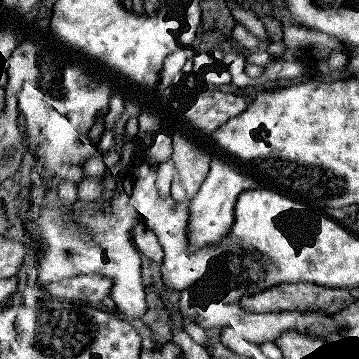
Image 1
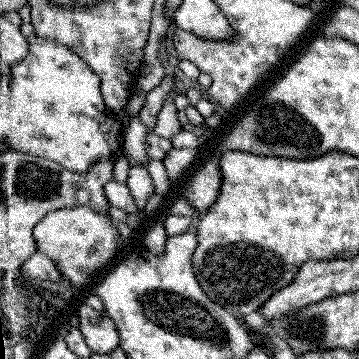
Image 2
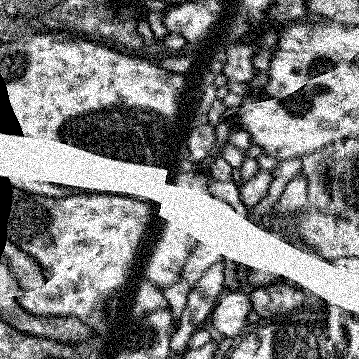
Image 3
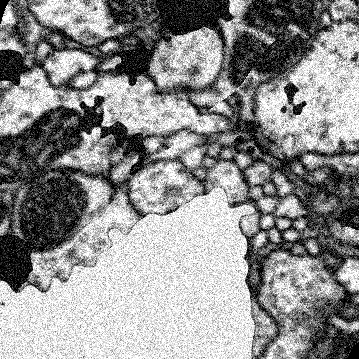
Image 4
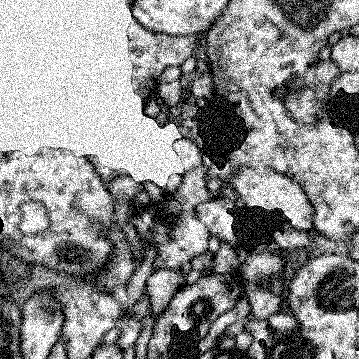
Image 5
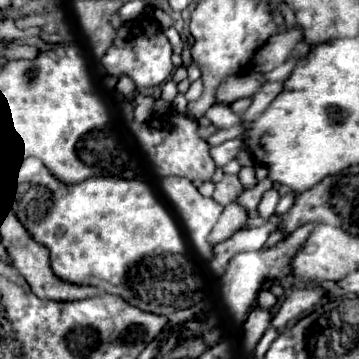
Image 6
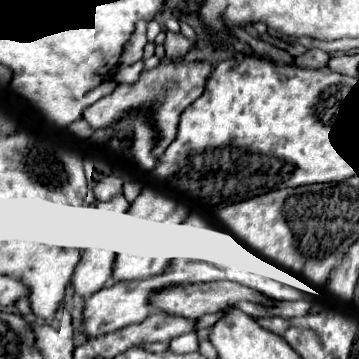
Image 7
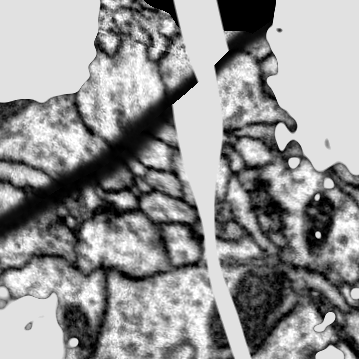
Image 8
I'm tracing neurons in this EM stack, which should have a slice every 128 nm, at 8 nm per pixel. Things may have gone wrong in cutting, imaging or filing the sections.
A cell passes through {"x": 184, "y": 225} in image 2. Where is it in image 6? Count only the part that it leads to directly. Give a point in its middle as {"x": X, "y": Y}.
{"x": 234, "y": 218}

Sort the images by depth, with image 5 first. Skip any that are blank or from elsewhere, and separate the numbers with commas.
5, 8, 2, 4, 6, 3, 1, 7

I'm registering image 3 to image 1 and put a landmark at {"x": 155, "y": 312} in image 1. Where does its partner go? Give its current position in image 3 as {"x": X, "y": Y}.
{"x": 210, "y": 321}

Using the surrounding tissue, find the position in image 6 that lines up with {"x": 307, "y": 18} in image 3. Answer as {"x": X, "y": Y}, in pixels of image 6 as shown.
{"x": 316, "y": 47}

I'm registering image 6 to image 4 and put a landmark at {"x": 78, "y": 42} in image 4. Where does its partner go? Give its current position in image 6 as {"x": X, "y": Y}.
{"x": 262, "y": 358}

